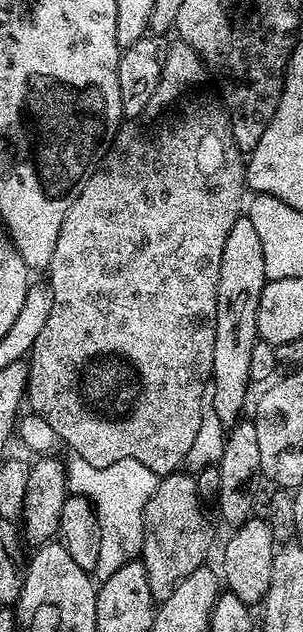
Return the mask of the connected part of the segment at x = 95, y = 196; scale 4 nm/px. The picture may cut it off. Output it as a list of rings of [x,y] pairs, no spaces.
[[[174,41],[174,44],[169,44],[166,47],[166,60],[164,61],[162,76],[160,77],[160,85],[156,85],[156,93],[152,93],[152,101],[148,101],[148,109],[144,109],[141,118],[145,121],[127,122],[119,130],[117,137],[114,138],[114,143],[110,146],[110,152],[86,176],[76,201],[72,201],[72,209],[68,209],[68,213],[64,217],[64,225],[60,225],[60,237],[56,237],[56,249],[52,249],[52,261],[48,268],[48,274],[50,274],[48,282],[52,289],[54,304],[52,305],[52,313],[48,313],[48,321],[44,321],[44,329],[40,329],[40,337],[36,337],[34,347],[30,350],[28,356],[30,372],[26,382],[26,399],[28,400],[29,410],[33,414],[39,415],[44,421],[48,421],[48,425],[52,425],[55,436],[61,442],[63,439],[71,447],[69,450],[73,454],[84,457],[84,461],[88,461],[88,465],[103,467],[104,465],[116,465],[116,461],[131,459],[132,461],[140,461],[140,465],[148,465],[148,469],[152,469],[155,475],[161,477],[163,475],[175,474],[183,466],[186,454],[196,438],[196,433],[200,430],[201,403],[208,398],[208,384],[212,379],[212,353],[216,345],[216,301],[218,300],[218,286],[220,285],[220,257],[224,257],[224,241],[228,241],[228,232],[232,230],[232,225],[236,225],[236,221],[243,218],[244,199],[242,203],[242,194],[247,194],[248,188],[246,186],[244,155],[243,152],[238,150],[230,132],[230,116],[227,108],[224,106],[219,92],[215,90],[211,80],[208,78],[206,64],[203,63],[202,58],[196,53],[196,49],[192,49],[187,43]]]

